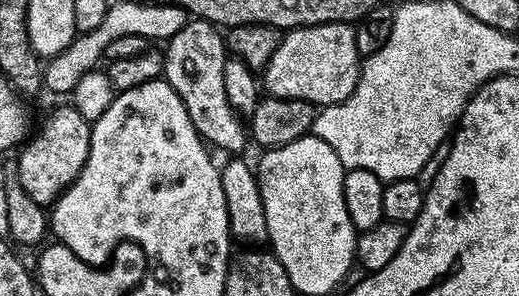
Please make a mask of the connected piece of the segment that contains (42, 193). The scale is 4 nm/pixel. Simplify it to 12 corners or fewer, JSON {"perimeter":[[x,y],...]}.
{"perimeter":[[55,107],[22,144],[17,177],[54,204],[85,169],[91,125]]}

